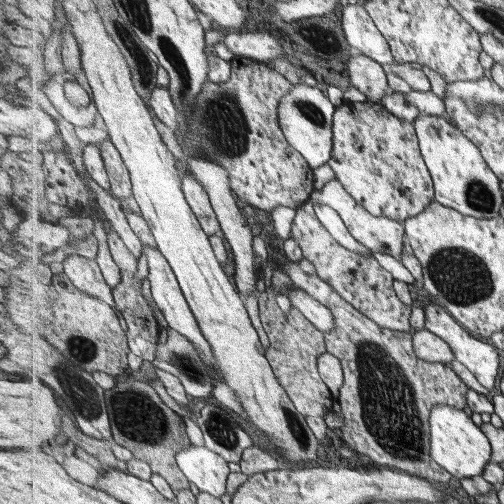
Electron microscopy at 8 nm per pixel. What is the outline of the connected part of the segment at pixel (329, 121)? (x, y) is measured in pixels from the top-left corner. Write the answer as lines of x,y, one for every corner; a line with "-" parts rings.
317,81
294,84
292,91
279,103
280,121
288,141
308,160
311,168
328,164
334,155
334,116
337,106
329,100

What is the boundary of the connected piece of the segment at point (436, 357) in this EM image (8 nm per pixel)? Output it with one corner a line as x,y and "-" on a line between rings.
426,329
413,331
413,350
421,360
433,363
444,363
447,366
456,360
451,346
437,334

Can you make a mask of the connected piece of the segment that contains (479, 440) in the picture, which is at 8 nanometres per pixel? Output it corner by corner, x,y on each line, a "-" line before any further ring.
442,403
433,407
430,423
431,457
458,479
483,476
486,466
492,460
493,448
481,426
471,420
470,412

